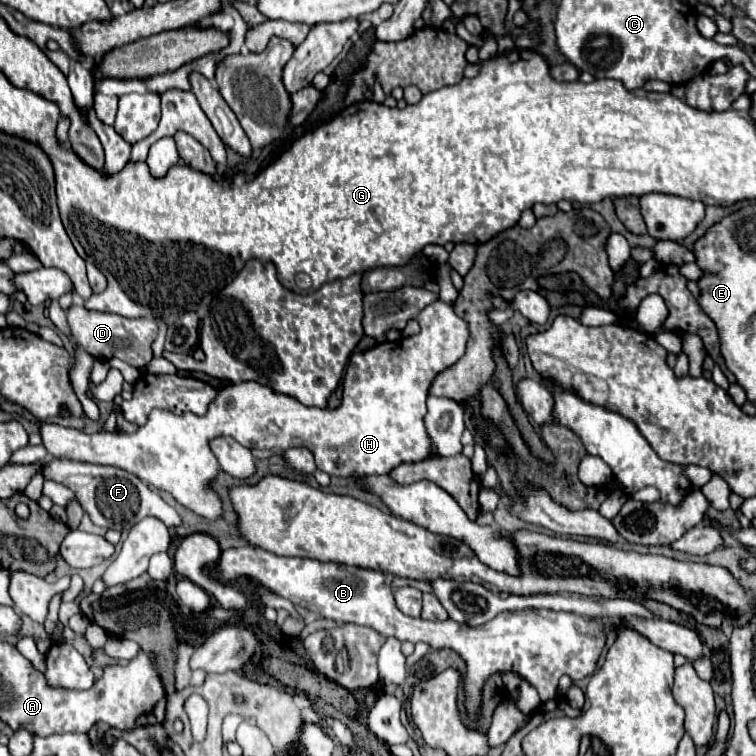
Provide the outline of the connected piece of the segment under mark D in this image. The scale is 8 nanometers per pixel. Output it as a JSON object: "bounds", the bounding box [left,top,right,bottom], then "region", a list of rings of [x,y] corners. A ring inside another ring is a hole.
{"bounds":[67,305,157,367],"region":[[[71,305],[67,309],[67,323],[73,339],[93,357],[111,359],[119,357],[133,367],[143,367],[151,361],[151,343],[157,337],[155,319],[127,319],[115,313],[101,313],[85,309],[83,305]]]}

